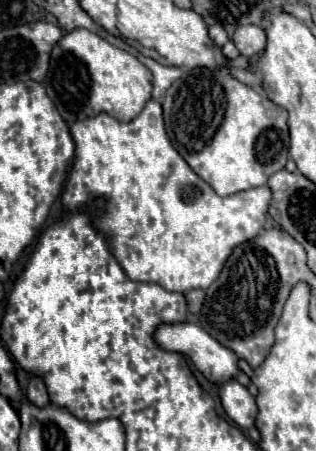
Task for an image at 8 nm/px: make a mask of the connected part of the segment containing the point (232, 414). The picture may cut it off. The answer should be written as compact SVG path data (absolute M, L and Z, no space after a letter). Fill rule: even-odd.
M228 379L218 387L218 395L226 415L240 427L250 429L256 419L256 403L244 385L236 379Z

